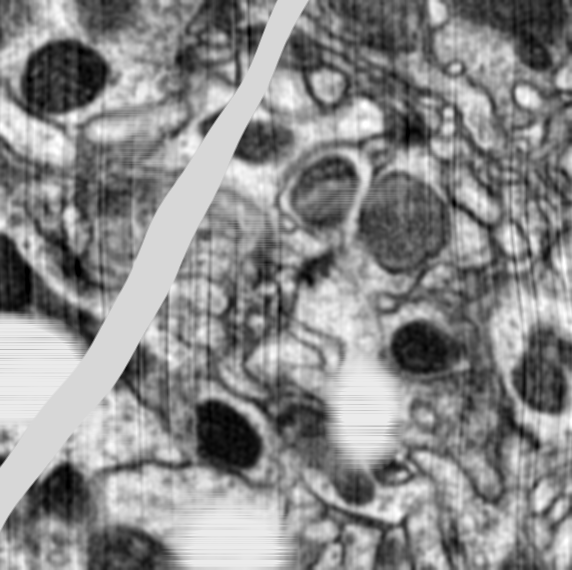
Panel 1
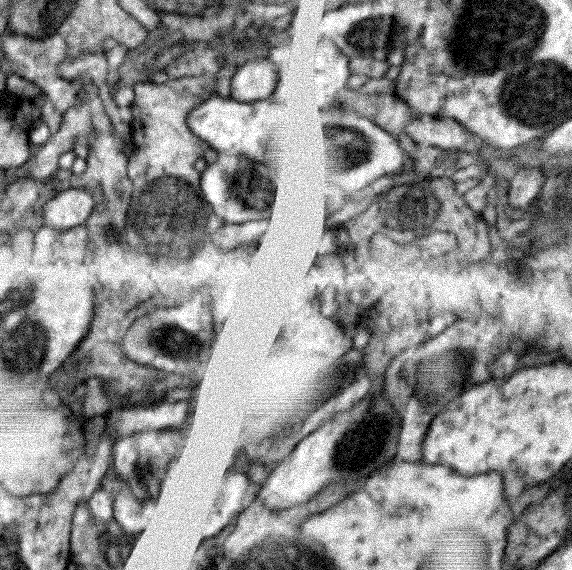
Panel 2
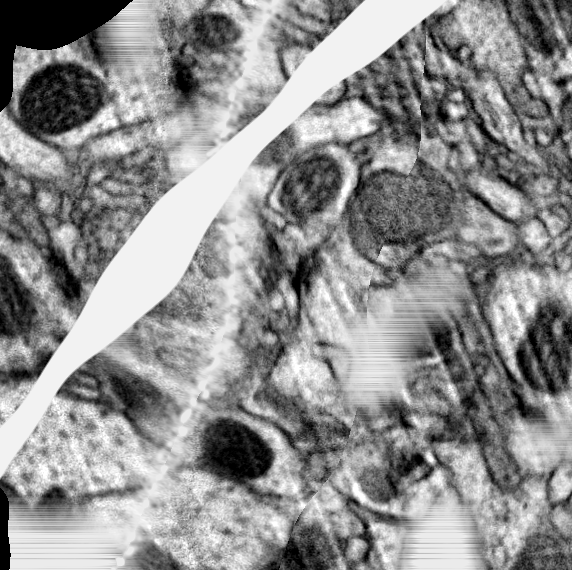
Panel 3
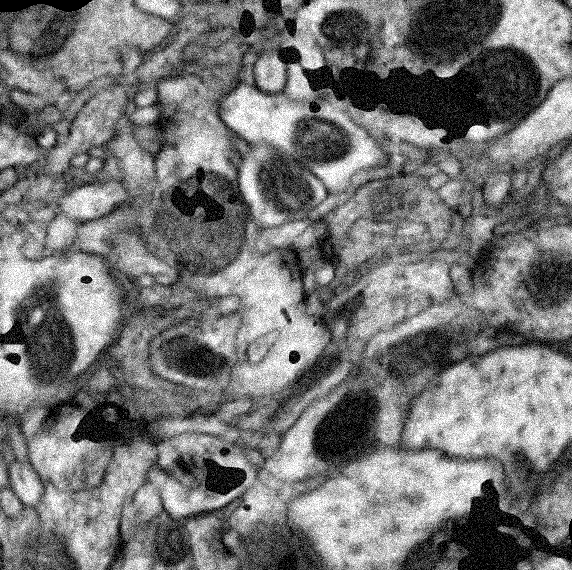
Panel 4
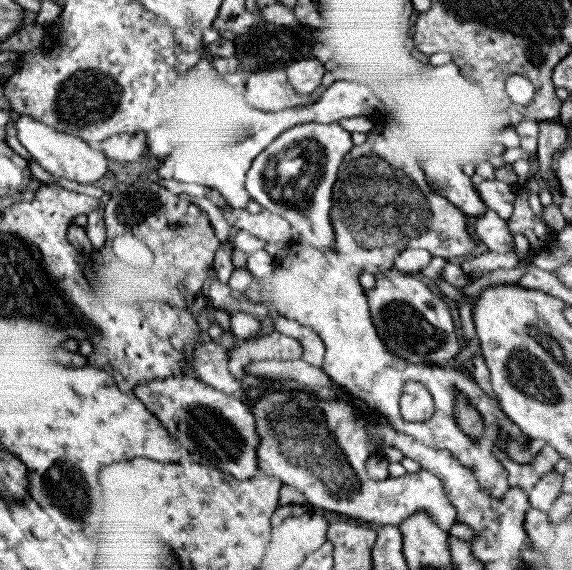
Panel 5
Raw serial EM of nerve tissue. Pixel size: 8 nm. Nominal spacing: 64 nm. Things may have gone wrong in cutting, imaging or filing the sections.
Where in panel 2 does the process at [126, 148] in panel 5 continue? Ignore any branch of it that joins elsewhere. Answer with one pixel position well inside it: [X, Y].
[428, 132]

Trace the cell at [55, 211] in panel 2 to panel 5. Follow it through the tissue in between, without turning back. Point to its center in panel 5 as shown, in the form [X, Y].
[442, 169]

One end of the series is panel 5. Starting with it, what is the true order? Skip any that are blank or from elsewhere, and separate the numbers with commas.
5, 1, 3, 4, 2

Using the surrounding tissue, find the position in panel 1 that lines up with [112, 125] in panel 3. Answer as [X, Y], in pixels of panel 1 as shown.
[117, 105]

